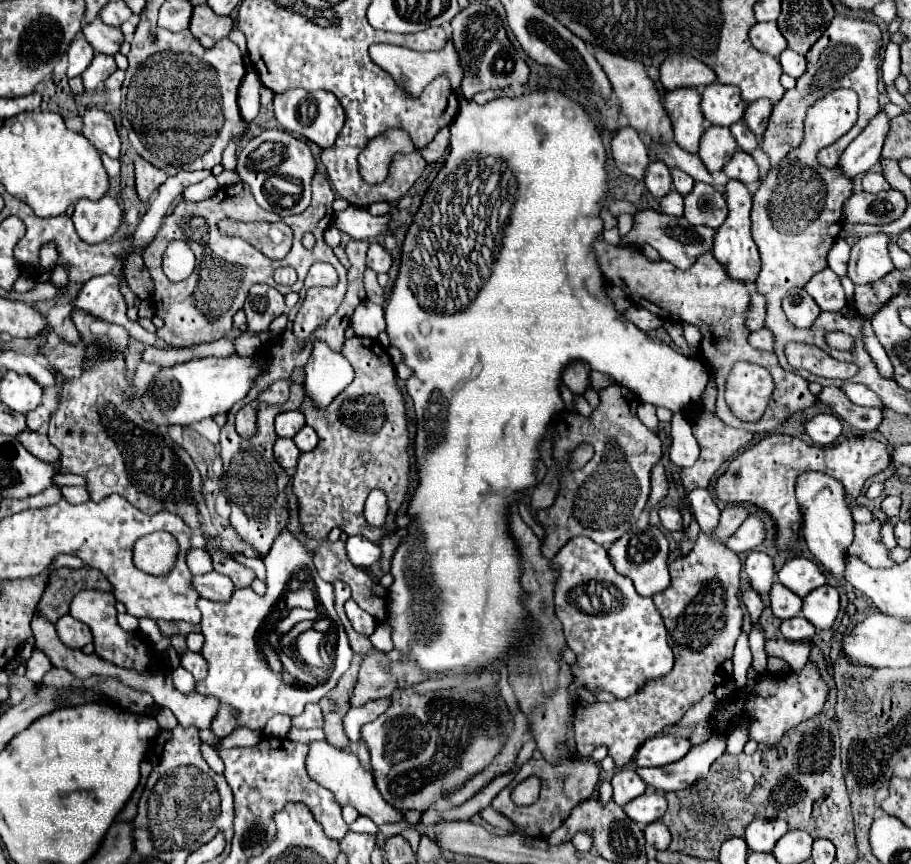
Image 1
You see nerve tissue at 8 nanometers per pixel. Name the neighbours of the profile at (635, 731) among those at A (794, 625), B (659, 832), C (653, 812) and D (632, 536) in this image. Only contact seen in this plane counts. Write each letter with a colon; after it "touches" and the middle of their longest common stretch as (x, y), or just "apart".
A: apart
B: apart
C: apart
D: touches (669, 581)

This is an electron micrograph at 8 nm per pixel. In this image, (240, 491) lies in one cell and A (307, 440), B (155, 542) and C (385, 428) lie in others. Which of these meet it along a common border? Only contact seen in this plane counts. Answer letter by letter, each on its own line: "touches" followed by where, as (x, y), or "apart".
A: apart
B: apart
C: touches (302, 402)

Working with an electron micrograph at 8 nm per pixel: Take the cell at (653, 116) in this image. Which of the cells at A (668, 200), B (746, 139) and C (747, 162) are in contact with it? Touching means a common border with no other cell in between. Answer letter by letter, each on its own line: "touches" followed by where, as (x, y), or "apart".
A: apart
B: apart
C: apart

